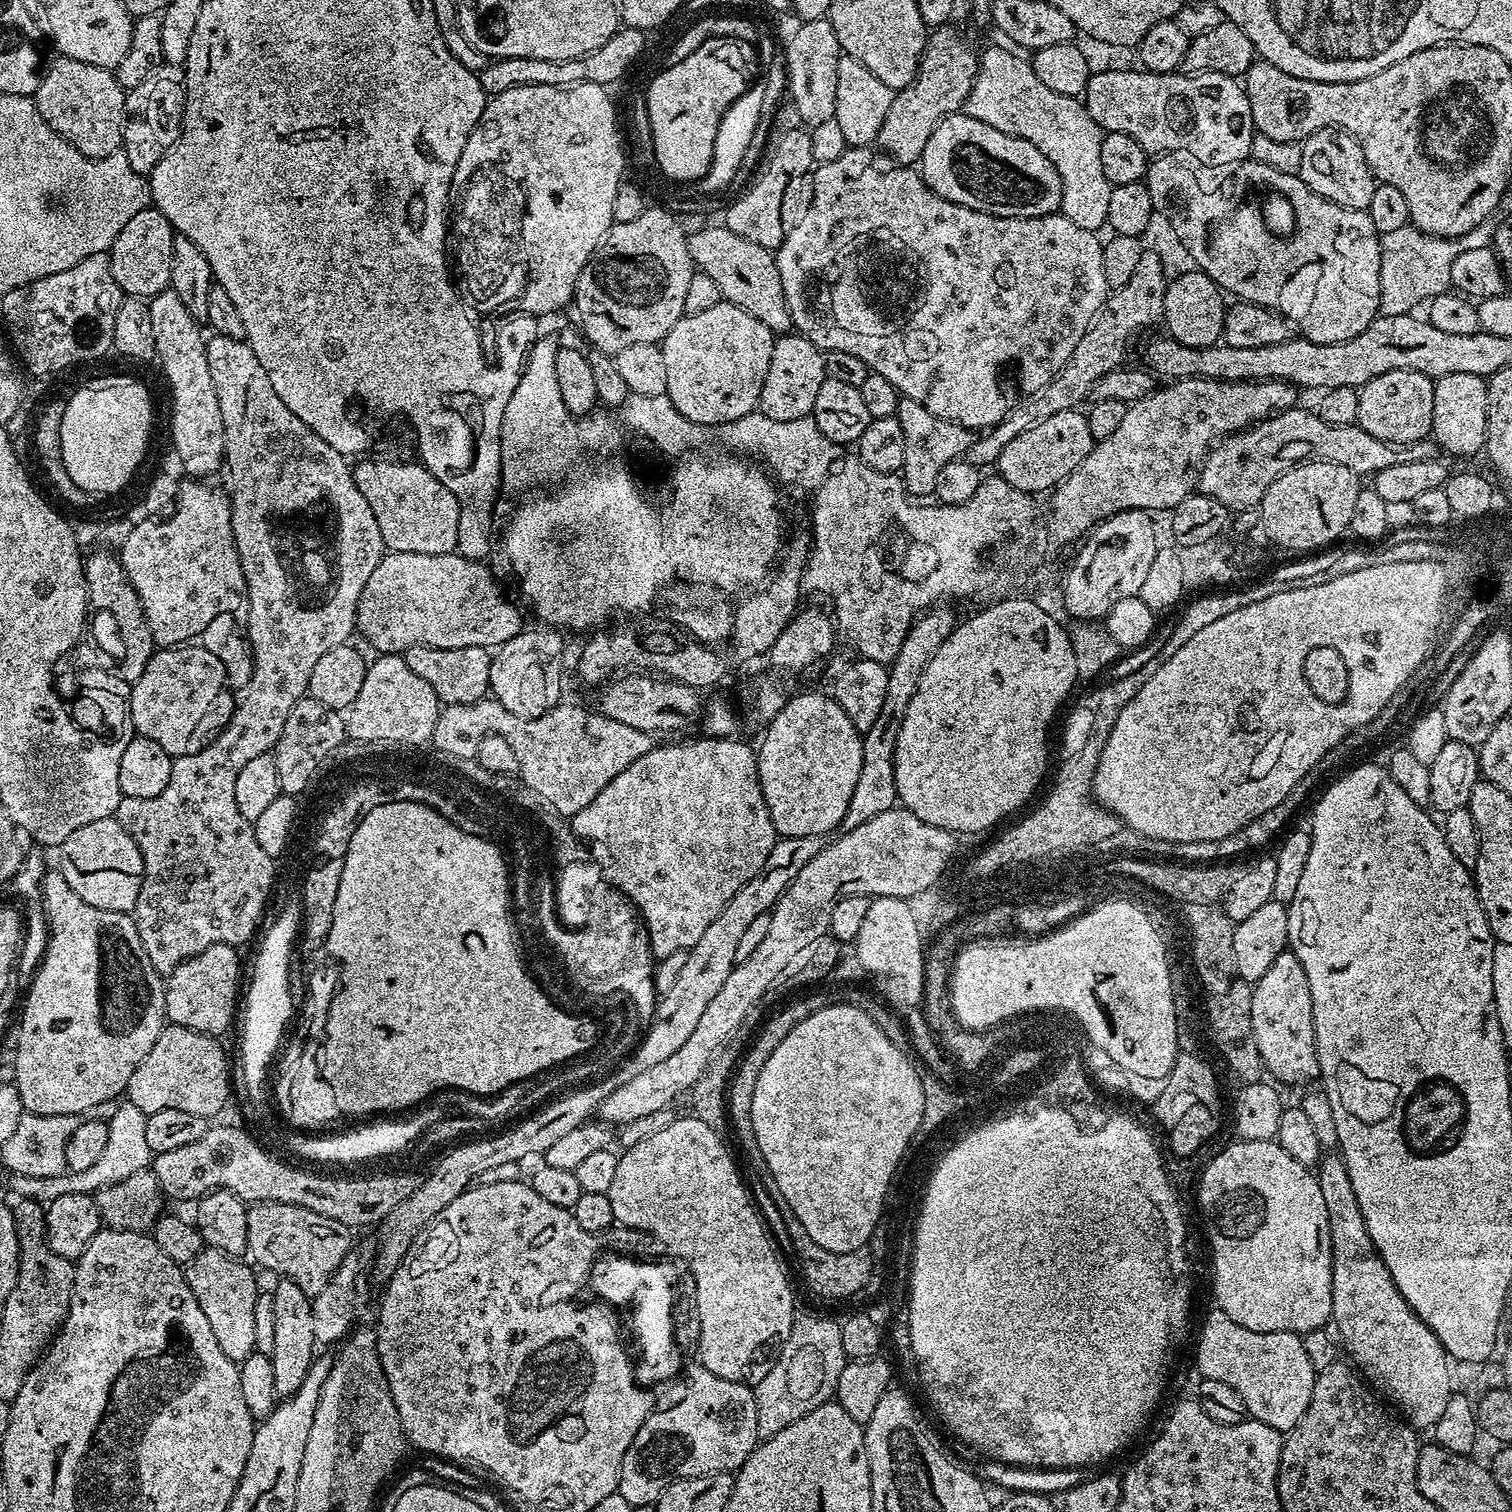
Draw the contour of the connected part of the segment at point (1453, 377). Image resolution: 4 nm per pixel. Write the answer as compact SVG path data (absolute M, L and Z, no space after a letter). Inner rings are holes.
M1446 374L1434 383L1434 414L1431 435L1441 449L1452 456L1472 456L1484 448L1484 435L1488 429L1488 381L1474 374Z

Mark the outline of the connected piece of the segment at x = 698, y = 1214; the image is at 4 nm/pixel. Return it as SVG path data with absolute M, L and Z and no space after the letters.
M677 1118L666 1126L666 1130L658 1130L658 1134L646 1138L643 1142L638 1142L638 1146L630 1146L620 1152L618 1171L614 1177L614 1183L610 1185L608 1197L610 1206L614 1206L614 1218L616 1224L625 1224L628 1228L633 1228L636 1232L649 1232L656 1240L661 1240L670 1251L682 1259L688 1260L688 1268L692 1271L692 1276L696 1279L696 1308L700 1311L700 1360L699 1363L710 1374L718 1374L718 1378L726 1378L734 1382L742 1382L749 1386L755 1386L770 1370L770 1366L776 1360L776 1355L780 1353L780 1348L790 1338L792 1321L797 1315L798 1309L792 1301L792 1284L788 1281L788 1272L784 1269L784 1264L780 1261L780 1256L776 1253L776 1248L772 1245L772 1240L768 1237L768 1232L764 1229L764 1224L760 1221L760 1212L752 1205L752 1196L748 1193L748 1188L744 1185L744 1180L740 1177L740 1172L736 1169L736 1164L732 1161L732 1156L728 1153L728 1148L724 1145L724 1136L715 1132L706 1122L695 1118Z

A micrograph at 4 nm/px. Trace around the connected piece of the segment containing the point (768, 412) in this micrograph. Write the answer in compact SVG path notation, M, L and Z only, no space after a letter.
M780 334L772 341L770 370L766 370L766 382L762 382L759 411L766 418L778 418L778 422L790 422L790 418L812 415L814 398L826 379L824 352L814 342L799 334Z

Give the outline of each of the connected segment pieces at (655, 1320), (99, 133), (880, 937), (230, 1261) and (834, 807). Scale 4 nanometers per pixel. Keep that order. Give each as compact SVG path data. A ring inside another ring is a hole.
M628 1256L599 1257L586 1274L589 1288L601 1301L618 1307L634 1305L632 1332L641 1352L640 1364L633 1367L636 1382L641 1387L652 1388L673 1379L682 1368L680 1356L674 1351L674 1318L672 1300L676 1274L666 1262L646 1262Z
M55 57L52 65L43 69L40 85L34 97L38 114L70 146L92 160L106 158L121 151L124 143L126 115L126 89L118 82L115 71L102 66L90 66L90 62L78 62L78 58Z
M878 896L871 901L865 921L854 941L854 949L865 967L867 975L877 980L875 991L884 997L889 1006L902 1018L904 1028L912 1043L911 1051L920 1055L919 1063L944 1082L952 1079L951 1068L940 1059L933 1048L924 1016L924 953L926 940L920 937L917 913L908 905L907 899L898 896Z
M205 1246L198 1258L194 1258L184 1268L186 1282L194 1298L198 1298L202 1314L206 1314L206 1319L210 1321L210 1331L218 1341L219 1348L224 1351L226 1358L237 1362L245 1360L250 1353L256 1351L254 1306L258 1289L255 1274L244 1262L222 1250Z
M820 692L789 695L765 728L756 761L762 794L777 833L781 837L827 837L828 832L835 833L843 825L850 798L854 798L854 786L858 786L862 733L831 695Z

